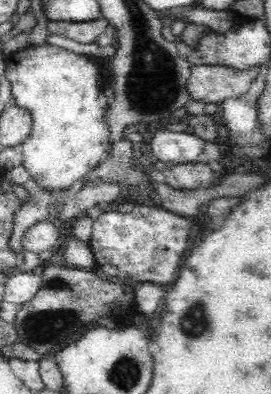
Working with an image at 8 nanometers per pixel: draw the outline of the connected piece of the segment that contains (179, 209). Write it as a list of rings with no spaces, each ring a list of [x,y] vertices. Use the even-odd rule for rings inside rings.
[[[152,182],[156,191],[154,194],[160,195],[163,199],[163,208],[176,213],[182,217],[190,217],[196,215],[202,209],[204,201],[210,201],[212,197],[222,197],[222,193],[216,195],[216,187],[214,187],[214,195],[210,195],[210,189],[190,189],[184,191],[172,190],[167,184],[158,184]]]

